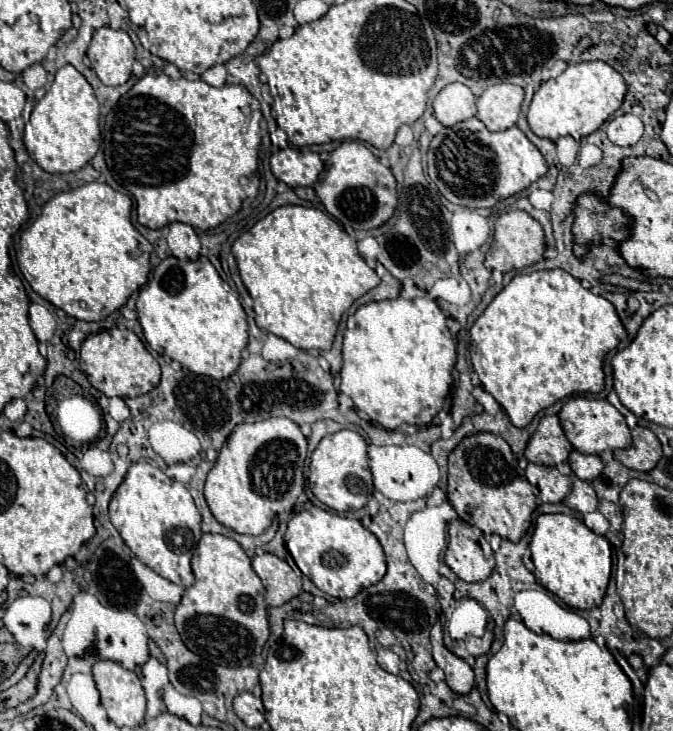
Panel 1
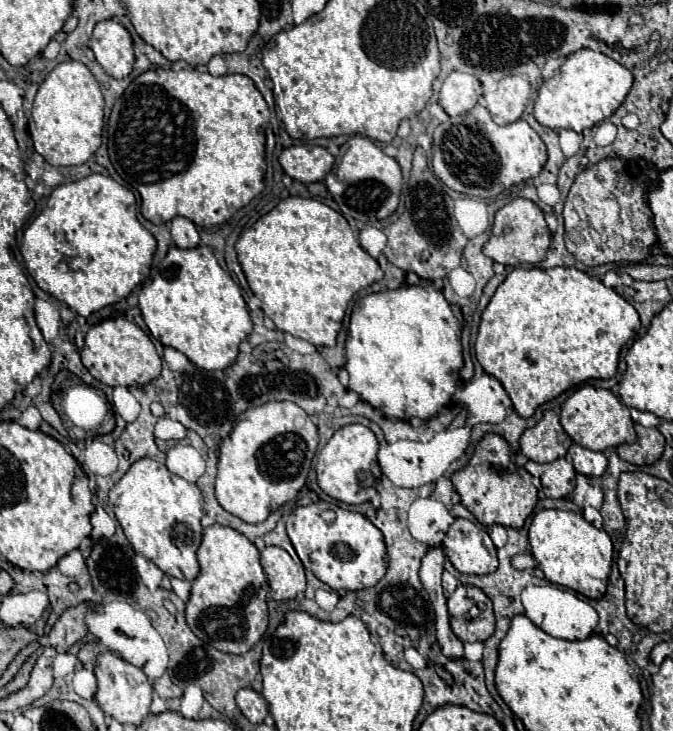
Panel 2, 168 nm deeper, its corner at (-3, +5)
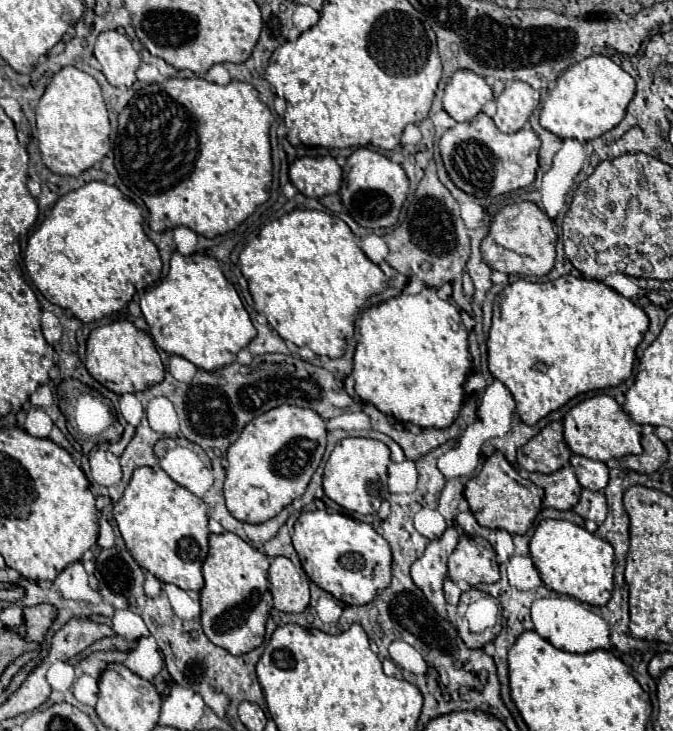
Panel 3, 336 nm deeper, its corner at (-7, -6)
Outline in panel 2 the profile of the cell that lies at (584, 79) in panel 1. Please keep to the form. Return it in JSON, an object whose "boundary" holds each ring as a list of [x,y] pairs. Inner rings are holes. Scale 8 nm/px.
{"boundary":[[[581,48],[567,56],[553,78],[541,84],[539,96],[535,100],[535,120],[555,132],[563,128],[583,132],[585,128],[593,128],[609,118],[623,104],[631,86],[633,74],[625,66],[603,52]]]}

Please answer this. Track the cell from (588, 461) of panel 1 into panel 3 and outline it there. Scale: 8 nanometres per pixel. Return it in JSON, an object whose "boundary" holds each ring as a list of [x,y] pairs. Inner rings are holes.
{"boundary":[[[571,455],[571,465],[575,469],[579,483],[585,489],[601,491],[601,489],[607,487],[609,469],[603,461],[593,461],[593,459],[587,459],[587,457],[581,457],[581,455]]]}

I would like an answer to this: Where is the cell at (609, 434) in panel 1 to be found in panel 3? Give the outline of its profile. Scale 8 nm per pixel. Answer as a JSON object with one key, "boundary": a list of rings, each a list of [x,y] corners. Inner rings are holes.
{"boundary":[[[601,393],[595,397],[589,397],[585,401],[581,401],[579,405],[575,405],[563,419],[565,425],[565,441],[571,447],[573,453],[595,459],[595,461],[609,461],[609,459],[619,459],[625,455],[639,455],[641,449],[641,425],[633,423],[631,417],[621,409],[621,405]]]}

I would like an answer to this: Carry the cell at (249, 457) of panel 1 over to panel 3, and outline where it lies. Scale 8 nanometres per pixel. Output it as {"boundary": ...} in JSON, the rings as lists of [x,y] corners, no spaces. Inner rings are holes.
{"boundary":[[[281,405],[275,407],[259,417],[255,417],[251,423],[245,425],[239,439],[229,447],[227,451],[227,477],[225,477],[225,503],[231,515],[243,523],[265,523],[267,519],[273,519],[279,515],[283,507],[293,503],[297,497],[301,497],[315,473],[315,469],[321,463],[321,457],[325,453],[327,445],[327,429],[325,421],[311,409],[295,407],[295,405]]]}

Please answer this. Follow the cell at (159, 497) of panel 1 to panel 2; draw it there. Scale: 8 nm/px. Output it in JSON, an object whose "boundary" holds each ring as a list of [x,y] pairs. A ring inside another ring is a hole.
{"boundary":[[[139,458],[111,488],[107,506],[115,512],[115,518],[137,554],[157,564],[169,576],[181,580],[197,578],[199,564],[195,552],[203,536],[203,496],[195,484],[169,472],[163,462]]]}

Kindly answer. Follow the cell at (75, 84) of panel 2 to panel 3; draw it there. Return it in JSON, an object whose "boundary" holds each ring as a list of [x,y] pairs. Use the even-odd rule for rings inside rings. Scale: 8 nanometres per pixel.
{"boundary":[[[63,67],[51,79],[37,105],[39,151],[43,163],[59,175],[81,175],[109,151],[109,117],[99,83],[77,67]]]}

